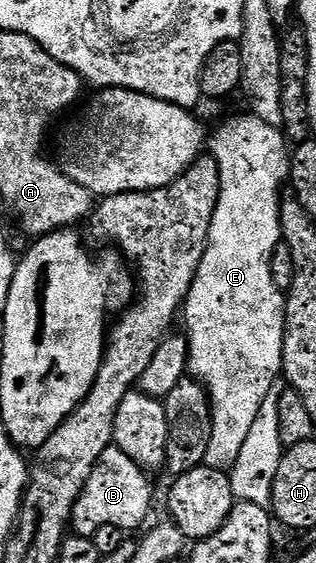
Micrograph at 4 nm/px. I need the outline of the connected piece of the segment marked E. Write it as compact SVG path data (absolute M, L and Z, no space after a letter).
M244 115L238 119L234 125L225 125L217 133L217 138L213 141L212 156L217 158L219 167L219 179L221 180L221 190L219 191L219 203L215 207L215 219L211 219L211 231L209 232L209 242L207 251L203 255L203 263L199 263L199 271L195 275L195 283L187 295L183 306L183 321L189 328L187 340L189 343L189 368L188 372L196 380L205 386L206 393L209 394L209 402L213 408L213 426L211 427L211 443L207 446L204 466L207 468L222 469L228 471L232 469L235 459L239 459L239 450L243 448L243 443L247 440L247 435L251 432L255 418L263 407L263 403L274 392L273 384L281 373L281 360L283 359L283 343L285 342L285 298L286 294L275 287L271 279L271 255L275 247L282 244L281 224L279 223L279 207L281 206L281 194L287 185L289 175L289 158L291 156L290 146L287 138L281 129L271 127L271 123L263 123L263 119L252 115Z

